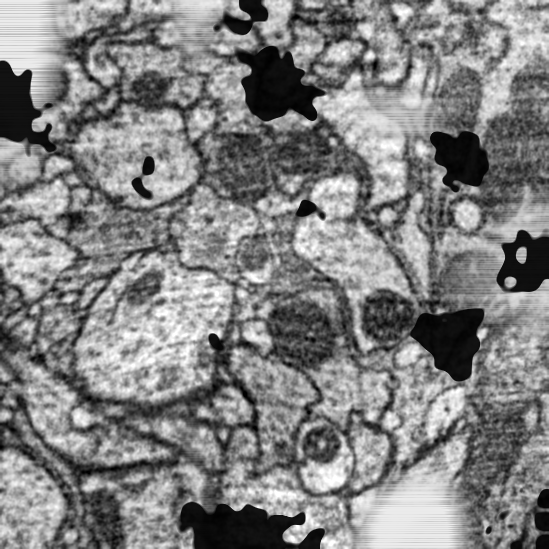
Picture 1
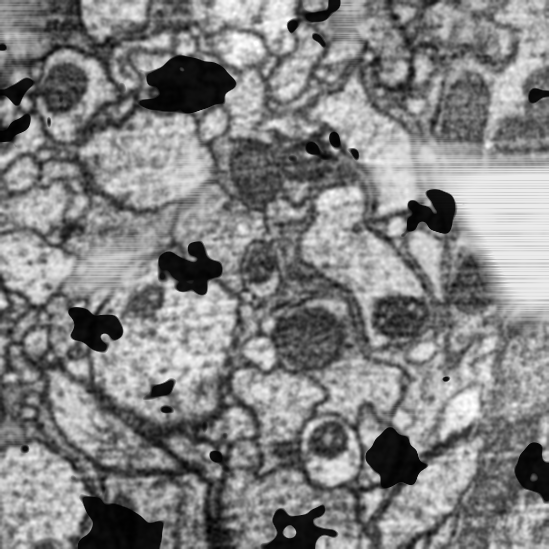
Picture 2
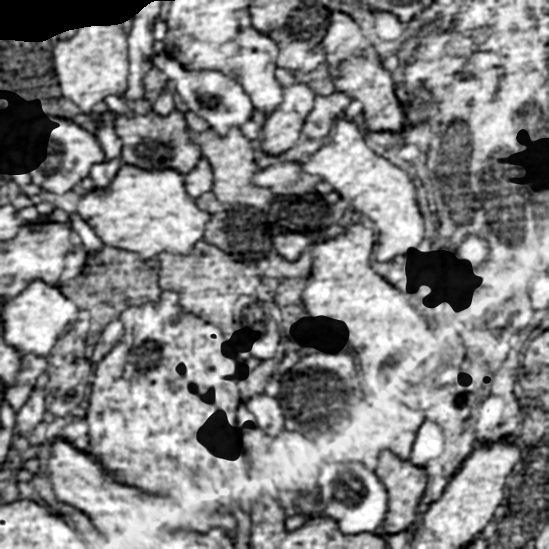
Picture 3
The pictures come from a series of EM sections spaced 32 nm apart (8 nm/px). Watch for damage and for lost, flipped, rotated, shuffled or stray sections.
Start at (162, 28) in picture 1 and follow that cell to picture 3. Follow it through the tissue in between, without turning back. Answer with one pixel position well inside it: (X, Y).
(165, 106)

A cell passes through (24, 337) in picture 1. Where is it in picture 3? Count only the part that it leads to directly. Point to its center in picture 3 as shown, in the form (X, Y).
(30, 416)

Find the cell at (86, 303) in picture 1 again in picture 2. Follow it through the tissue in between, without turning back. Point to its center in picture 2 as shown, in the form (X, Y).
(99, 297)

